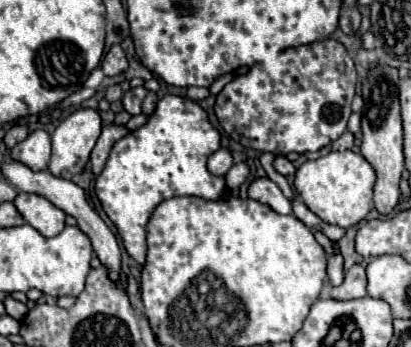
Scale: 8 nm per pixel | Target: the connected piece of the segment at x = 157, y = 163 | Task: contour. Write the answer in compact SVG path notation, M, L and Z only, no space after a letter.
M165 95L141 129L127 133L113 145L107 165L97 177L95 193L137 263L145 263L145 223L163 199L175 195L221 199L225 195L223 177L213 177L207 171L207 159L219 149L219 141L219 131L195 101Z

